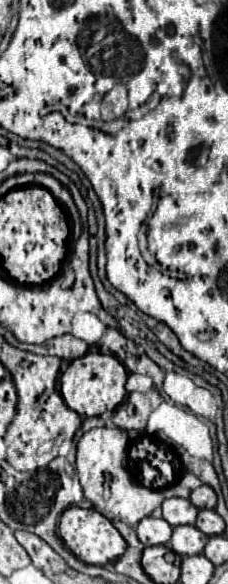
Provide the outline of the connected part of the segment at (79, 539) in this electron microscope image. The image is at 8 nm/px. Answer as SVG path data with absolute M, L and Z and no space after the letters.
M70 507L62 513L60 525L58 525L60 539L64 545L82 561L88 565L108 565L116 561L126 551L126 541L118 533L118 529L96 509L82 509L82 507Z

